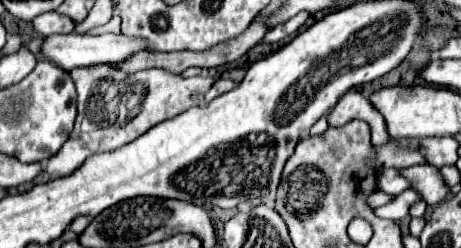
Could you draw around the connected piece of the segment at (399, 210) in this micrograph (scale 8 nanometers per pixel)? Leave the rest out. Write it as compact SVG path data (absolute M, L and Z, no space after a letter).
M405 190L399 196L395 196L393 202L389 202L389 204L385 204L381 208L375 208L375 216L389 218L389 220L397 222L397 220L405 218L407 212L409 212L409 206L415 204L415 202L419 202L419 200L421 200L421 196L413 194L413 190Z

